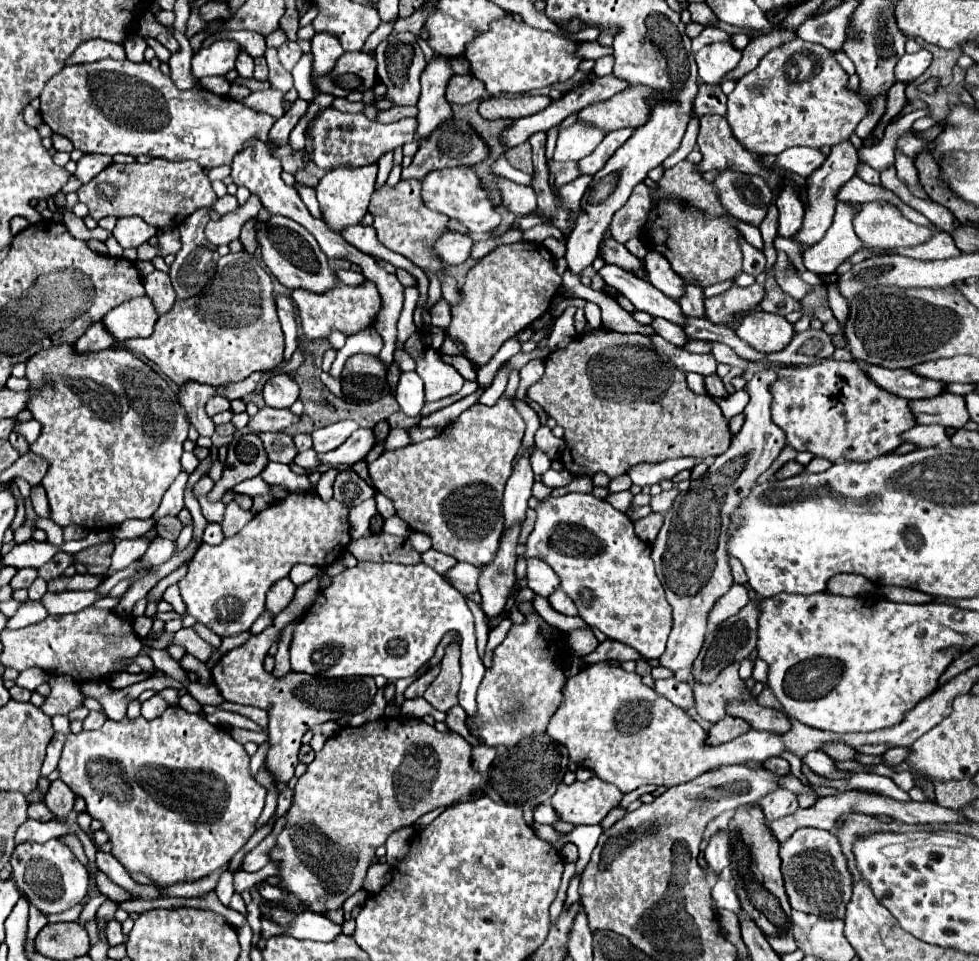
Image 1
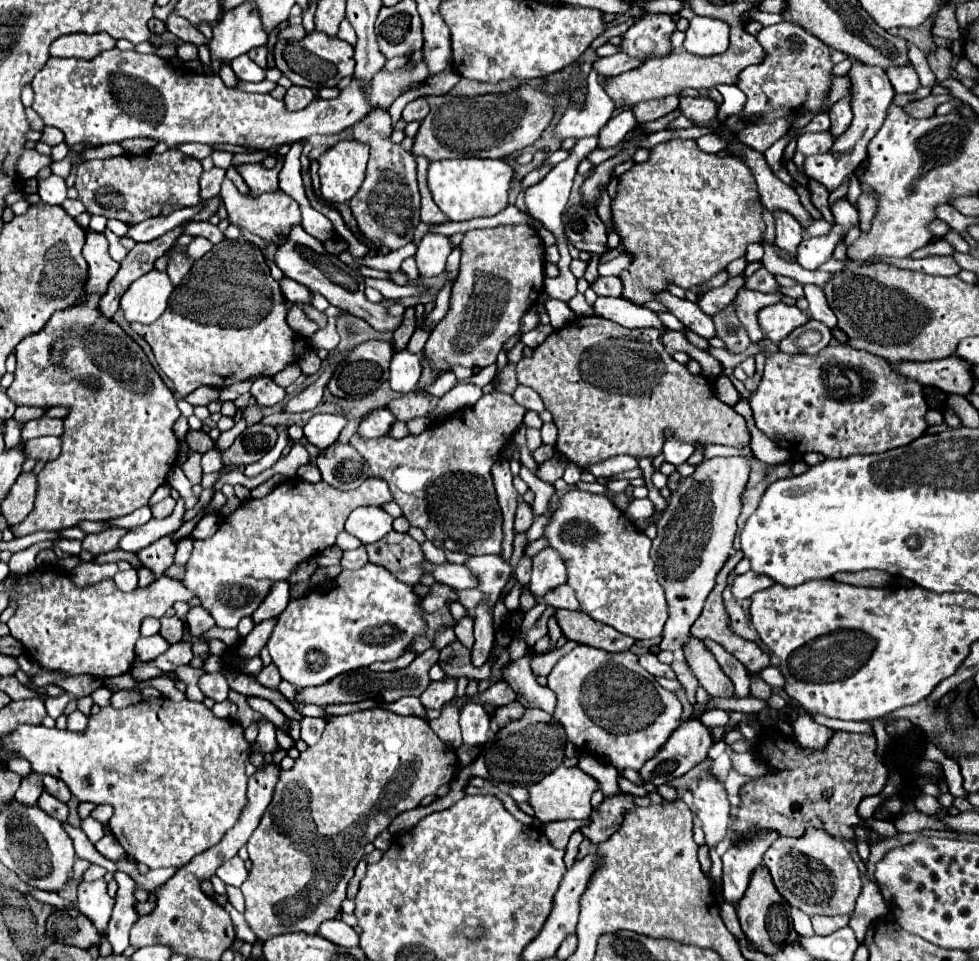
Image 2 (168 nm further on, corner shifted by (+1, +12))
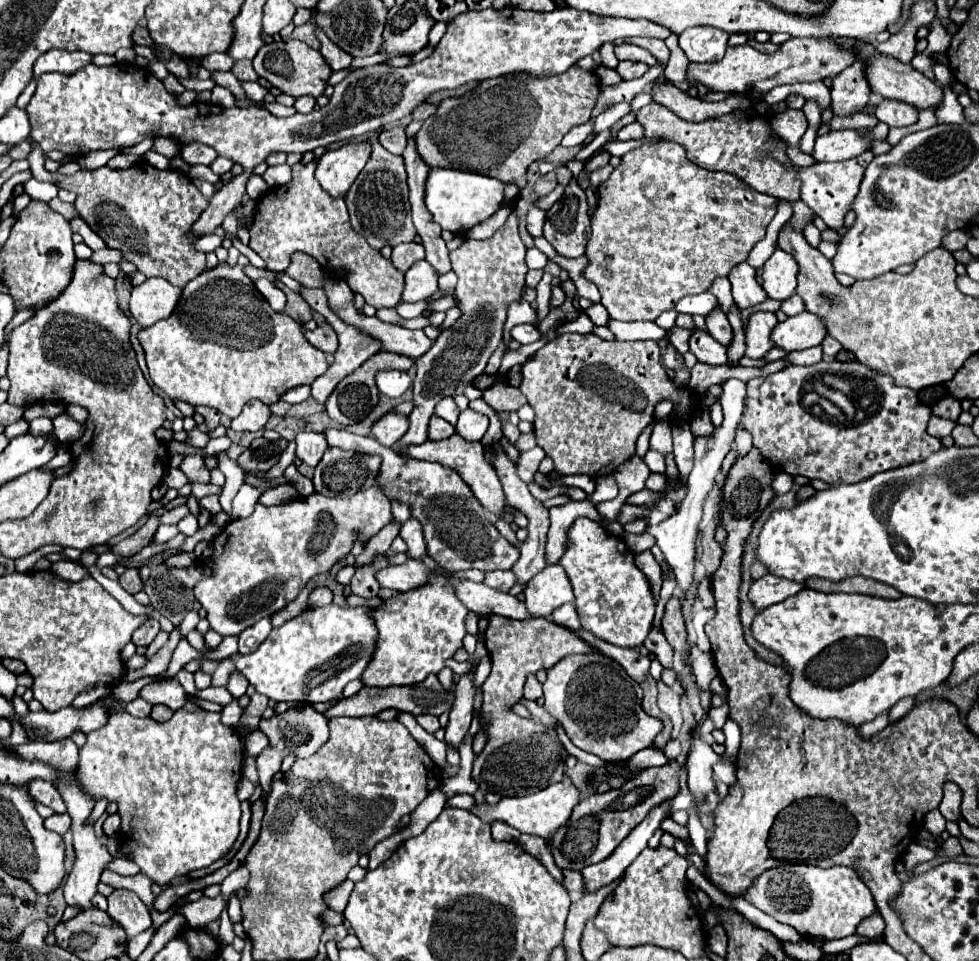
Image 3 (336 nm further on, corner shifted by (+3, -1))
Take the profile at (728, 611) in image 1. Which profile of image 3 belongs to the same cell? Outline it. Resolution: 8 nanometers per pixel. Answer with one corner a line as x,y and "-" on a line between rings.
766,574
752,584
748,596
752,604
758,610
762,610
762,608
768,608
772,604
786,600
788,596
798,594
802,588
804,586
800,586
800,582
788,582
786,578
774,578
774,574

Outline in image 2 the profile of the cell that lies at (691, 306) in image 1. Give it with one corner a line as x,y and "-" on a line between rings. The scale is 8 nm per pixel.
740,274
732,277
724,287
712,289
708,293
698,295
698,307
706,313
706,315
716,315
718,311
722,311
724,307
730,305
730,301
734,299
738,287
742,287
746,281
746,277

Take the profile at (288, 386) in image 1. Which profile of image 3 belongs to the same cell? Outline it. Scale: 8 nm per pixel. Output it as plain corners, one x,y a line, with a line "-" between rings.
250,400
242,414
232,420
230,428
236,432
258,432
264,428
264,424
270,418
270,408
260,400

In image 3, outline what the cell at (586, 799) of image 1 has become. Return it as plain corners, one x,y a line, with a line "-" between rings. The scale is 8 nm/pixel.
558,782
558,784
552,784
536,794
530,794
530,796
504,796
498,804
474,804
470,808
472,814
476,814
482,822
486,824
494,824
494,822
504,822
512,828
516,828
518,832
522,834
534,834
534,836
542,836
542,838
548,838
550,832
558,830
560,826
566,824
566,820
570,818
572,814
572,808
576,806
576,802
580,800
578,798
580,792
576,790
576,786
572,784
564,784
564,782

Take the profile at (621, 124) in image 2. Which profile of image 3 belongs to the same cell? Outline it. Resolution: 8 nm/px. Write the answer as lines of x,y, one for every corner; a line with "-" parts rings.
632,122
628,126
624,126
618,134
616,134
618,140
640,140
644,138
644,130
640,126
640,122

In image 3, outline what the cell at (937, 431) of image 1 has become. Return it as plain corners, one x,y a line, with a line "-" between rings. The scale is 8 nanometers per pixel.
932,416
930,422
928,422
928,434
936,436
936,438
944,438
954,430
954,426
956,426
956,422
952,422
952,420
946,420
946,418
940,418
940,416

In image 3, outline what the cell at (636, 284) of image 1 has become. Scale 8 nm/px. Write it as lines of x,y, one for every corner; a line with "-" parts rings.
694,330
690,338
690,352
698,358
698,362
720,366
726,364
726,348
712,340
710,334

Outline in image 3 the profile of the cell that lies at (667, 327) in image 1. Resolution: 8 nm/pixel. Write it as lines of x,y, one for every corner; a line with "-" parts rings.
776,360
776,362
766,364
764,368
742,368
742,366
728,368
728,366
710,366
710,364
700,362
692,368
692,378
690,378
688,386
698,394
706,394
706,390
712,384
722,384
728,378
740,378
740,380
748,382
750,378
756,378
756,376
768,376
772,372
780,372
786,366
790,366
788,360

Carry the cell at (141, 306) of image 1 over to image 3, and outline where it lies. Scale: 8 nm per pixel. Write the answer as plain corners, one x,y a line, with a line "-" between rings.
148,278
144,284
132,290
130,314
142,328
148,328
174,312
180,294
182,290
164,278

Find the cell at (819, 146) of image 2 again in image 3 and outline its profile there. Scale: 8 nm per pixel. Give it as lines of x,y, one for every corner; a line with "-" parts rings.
838,130
838,132
828,132
824,136
816,138
816,146
814,146
814,158
818,162
822,160
850,160
860,156
862,152
866,152
870,148
870,138
862,132
856,130

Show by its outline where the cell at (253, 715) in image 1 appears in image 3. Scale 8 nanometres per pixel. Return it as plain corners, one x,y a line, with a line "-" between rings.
302,706
298,710
288,710
284,714
274,714
272,718
262,718
258,724
258,730
262,730
268,738
268,748
264,748
264,752
256,758
260,786
262,786
260,798
264,798
264,800
270,796
272,776
276,772
280,772
280,764
288,754
292,754
296,758
308,758
316,752
316,748
320,748
328,740
328,720
324,718
324,714
316,712
312,706

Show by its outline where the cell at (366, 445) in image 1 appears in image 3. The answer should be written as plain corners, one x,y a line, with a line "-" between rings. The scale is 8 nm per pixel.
390,410
388,414
384,414
374,426
372,426
372,436
384,444
384,446
394,446
408,430
410,420
406,414
400,414
396,410

